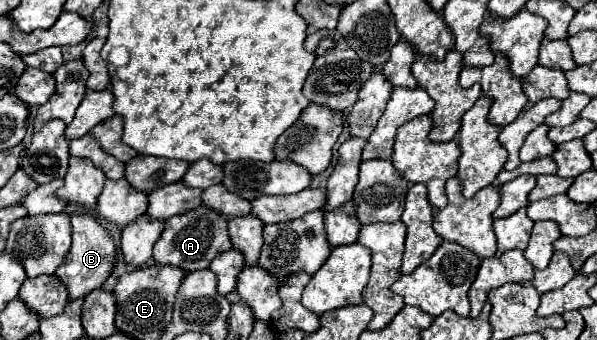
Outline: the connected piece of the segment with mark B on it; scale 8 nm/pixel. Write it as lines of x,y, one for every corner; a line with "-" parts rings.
71,214
71,228
73,228
73,246
67,260
57,268
55,276
63,280
63,284
67,286
69,300
77,300
101,288
103,282
109,278
115,260
115,244
107,234
107,230
89,214

